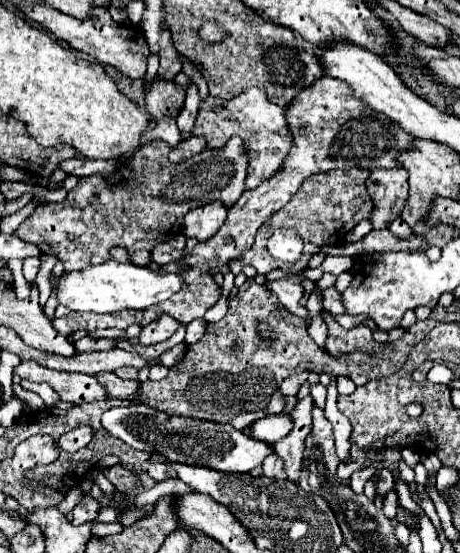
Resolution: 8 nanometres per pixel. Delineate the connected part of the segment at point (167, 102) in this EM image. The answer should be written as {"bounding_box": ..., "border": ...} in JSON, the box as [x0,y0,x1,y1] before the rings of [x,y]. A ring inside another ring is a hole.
{"bounding_box":[146,76,186,120],"border":[[[156,76],[146,88],[146,112],[160,120],[164,114],[178,114],[178,110],[184,104],[186,92],[176,86],[174,82],[164,82],[160,76]]]}

